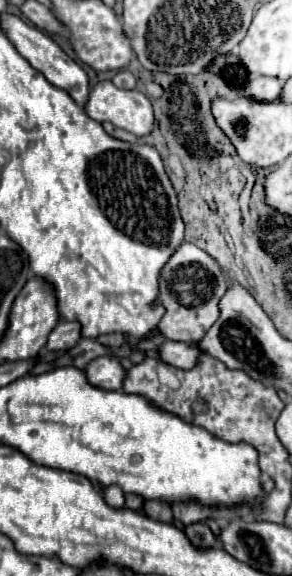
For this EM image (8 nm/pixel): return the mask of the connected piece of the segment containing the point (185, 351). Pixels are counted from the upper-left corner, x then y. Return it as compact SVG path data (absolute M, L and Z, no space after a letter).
M163 341L157 349L159 357L163 363L179 367L179 369L189 369L193 363L197 363L197 355L201 349L195 343L177 343L177 341Z

